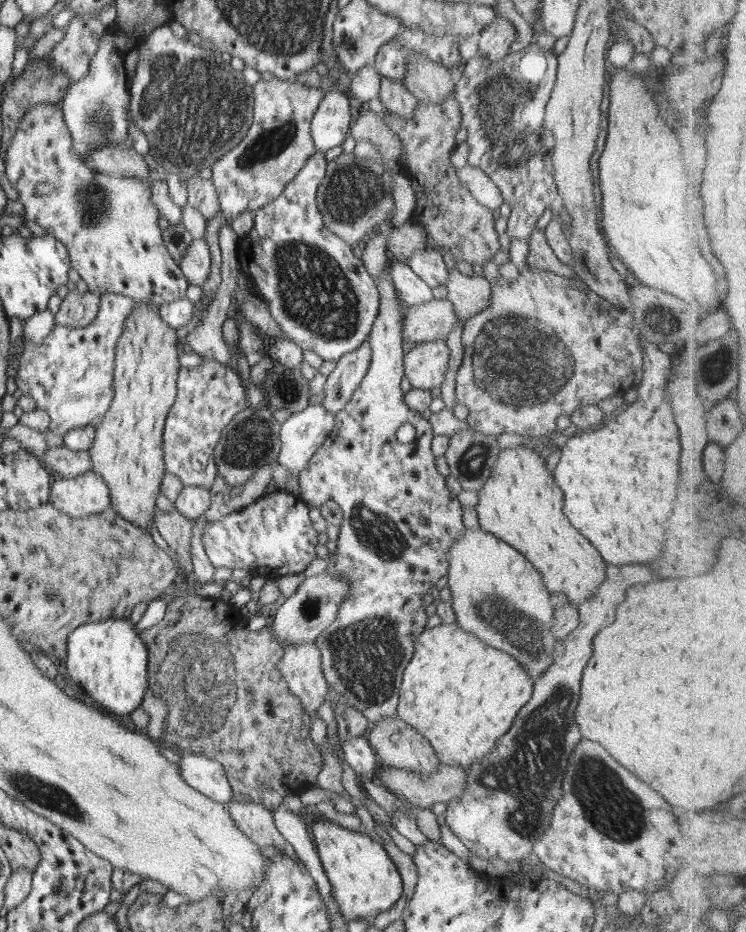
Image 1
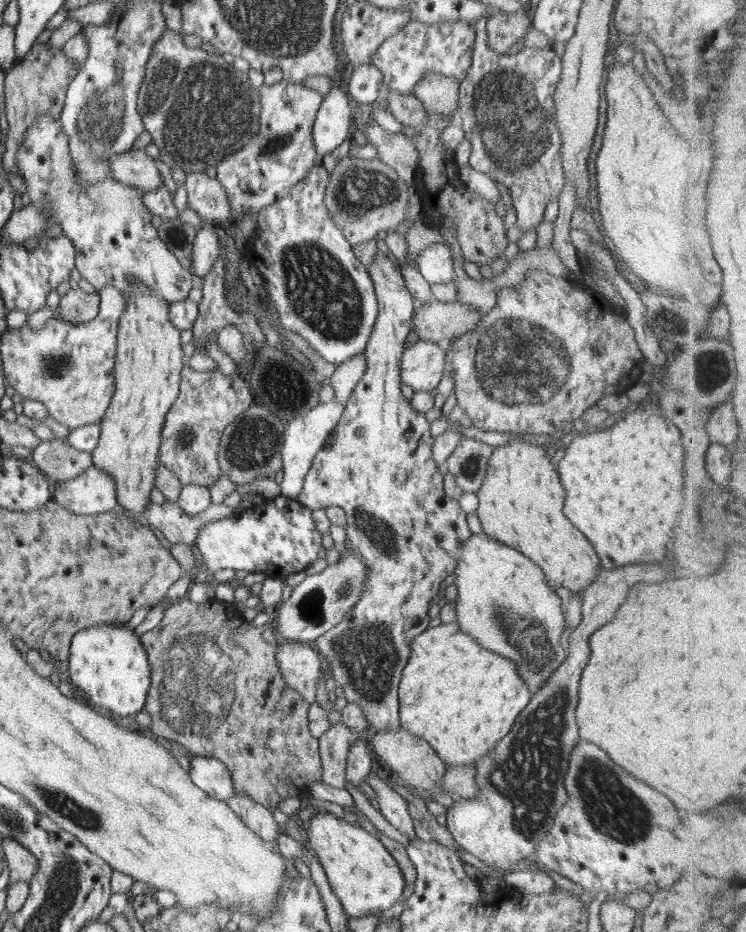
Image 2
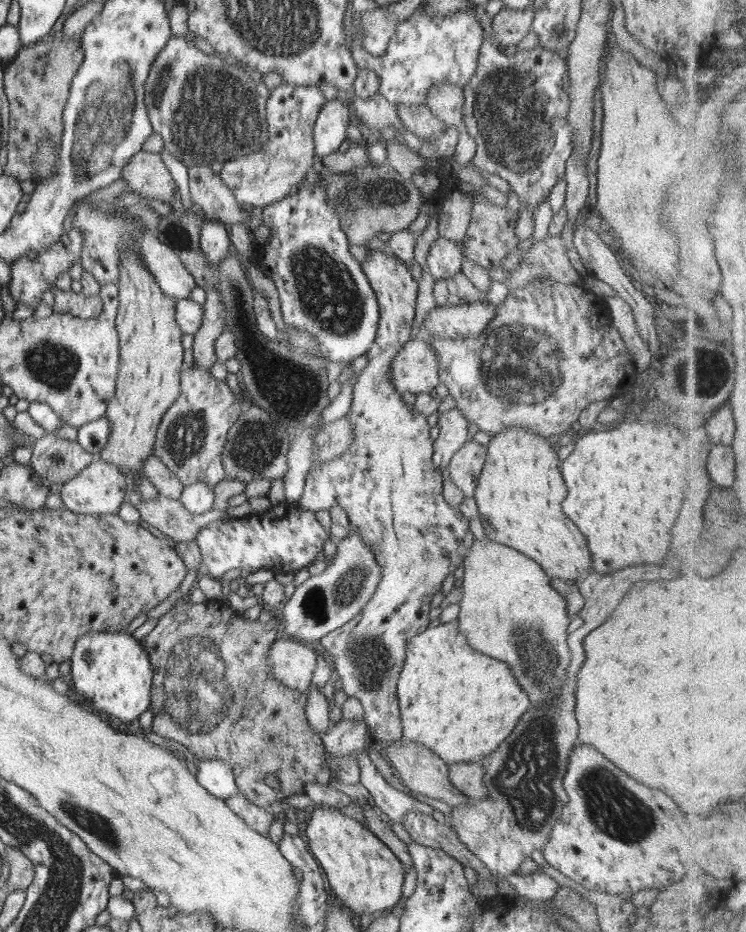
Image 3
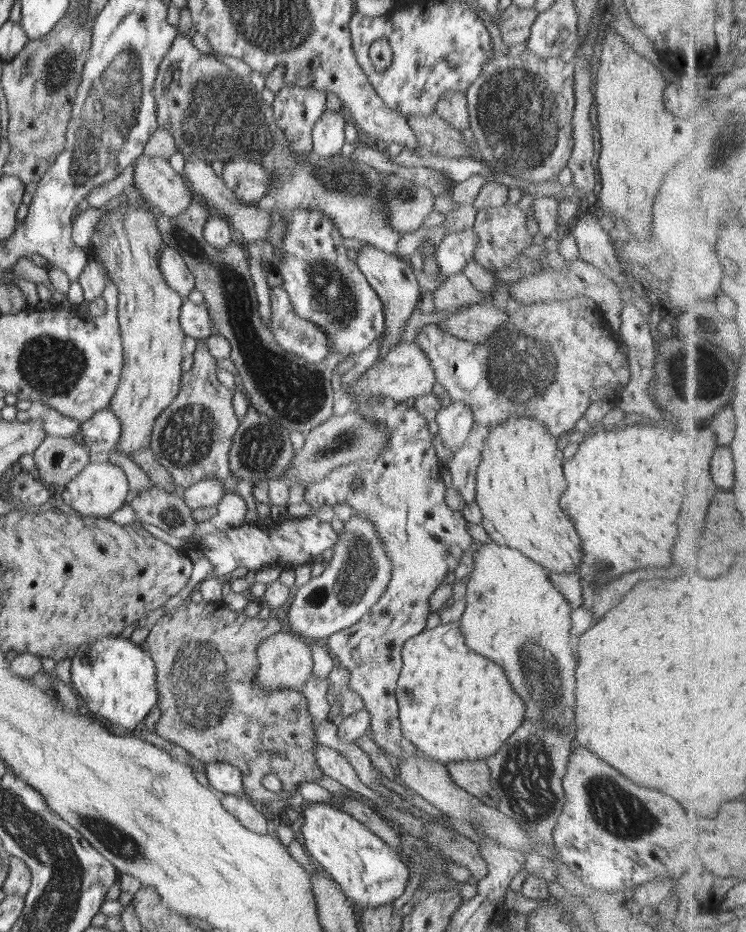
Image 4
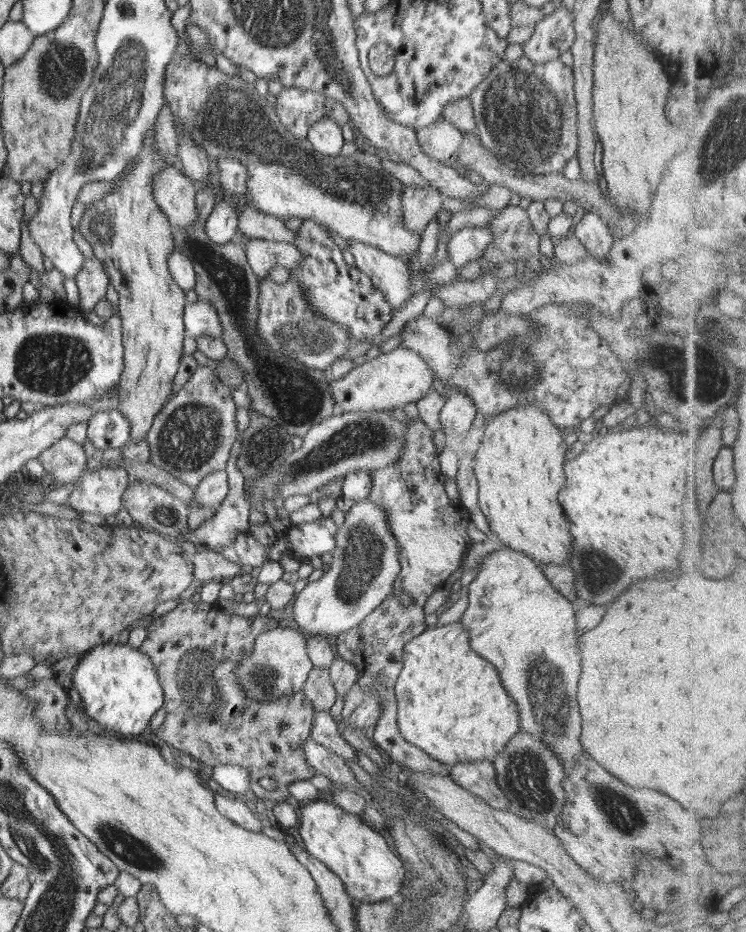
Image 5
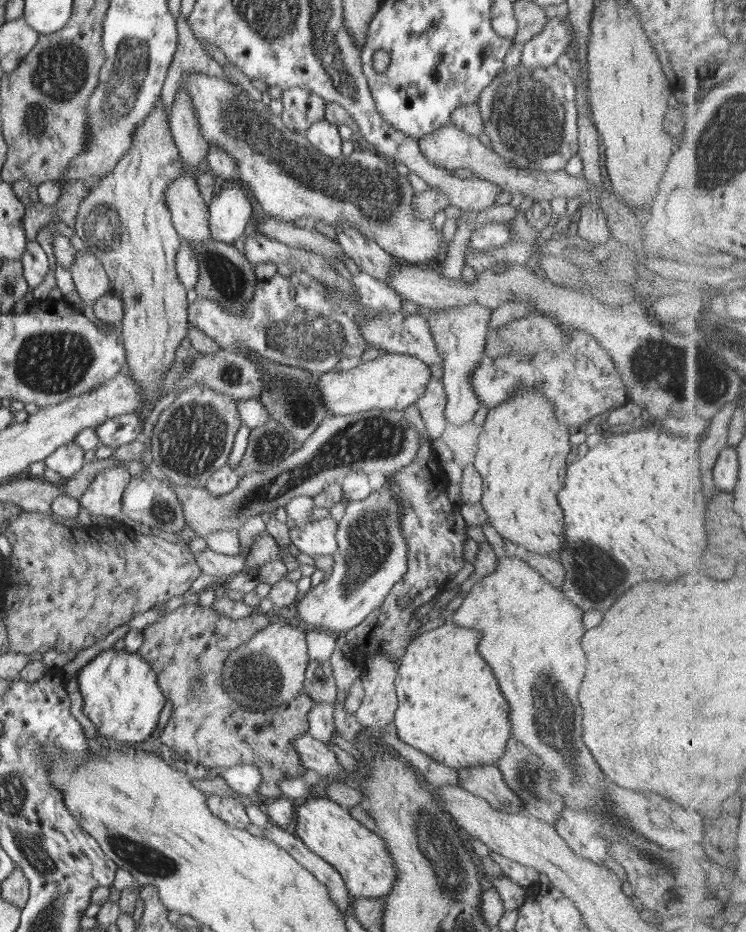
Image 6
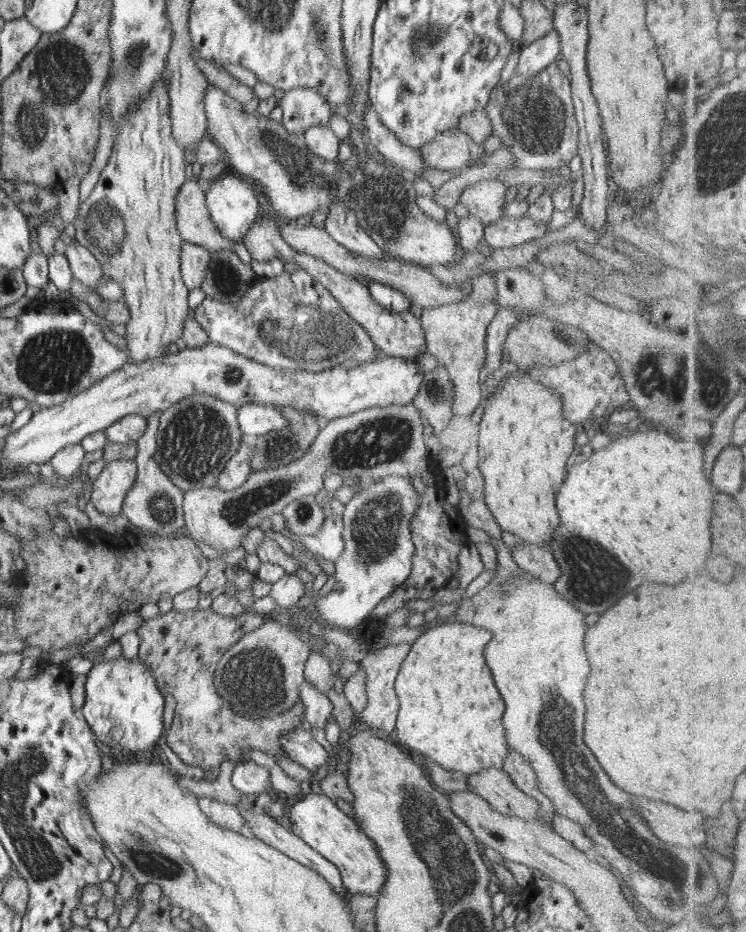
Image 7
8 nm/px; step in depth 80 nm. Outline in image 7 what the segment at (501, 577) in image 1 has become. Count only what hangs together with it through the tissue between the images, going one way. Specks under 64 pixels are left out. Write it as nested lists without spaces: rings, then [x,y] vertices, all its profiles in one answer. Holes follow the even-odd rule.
[[[529,573],[525,578],[509,578],[503,584],[490,582],[482,591],[460,602],[459,608],[452,615],[452,622],[470,623],[492,631],[493,637],[488,643],[488,648],[484,648],[484,656],[496,682],[496,688],[500,690],[502,700],[506,702],[503,725],[508,746],[528,761],[536,773],[540,792],[552,801],[556,817],[565,816],[579,822],[587,836],[593,840],[595,852],[604,860],[608,860],[612,869],[625,880],[629,888],[634,882],[638,884],[642,880],[645,881],[646,874],[650,874],[649,871],[654,876],[666,876],[670,880],[670,877],[676,875],[676,860],[672,858],[670,852],[676,850],[672,850],[670,844],[658,840],[652,834],[652,830],[648,830],[648,826],[642,822],[642,818],[636,816],[632,796],[610,782],[610,778],[600,768],[600,764],[596,762],[596,758],[582,740],[584,712],[586,712],[582,702],[582,690],[590,672],[584,652],[586,631],[584,617],[583,612],[554,590],[552,583],[540,580]],[[641,853],[650,856],[648,864],[626,866],[626,862],[634,864],[626,854]]]

